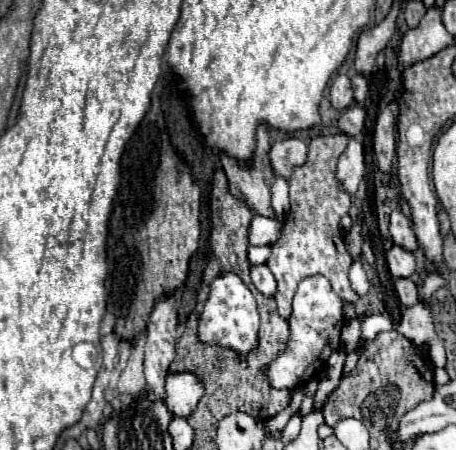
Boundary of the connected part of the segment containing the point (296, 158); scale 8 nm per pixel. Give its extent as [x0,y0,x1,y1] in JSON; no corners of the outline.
[270,137,308,179]

